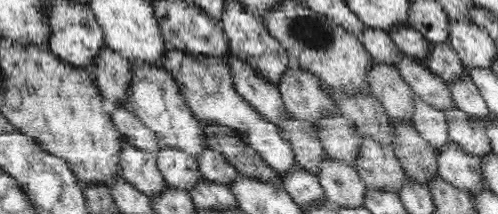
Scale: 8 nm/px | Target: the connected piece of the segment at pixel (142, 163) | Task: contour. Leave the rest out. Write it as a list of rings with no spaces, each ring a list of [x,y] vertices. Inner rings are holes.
[[[123,136],[121,146],[120,176],[150,198],[151,195],[159,195],[168,183],[158,169],[155,155],[139,151],[124,141]]]

